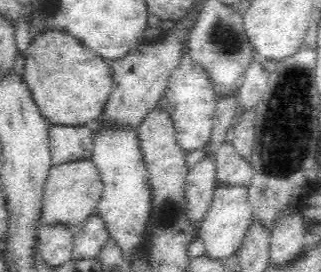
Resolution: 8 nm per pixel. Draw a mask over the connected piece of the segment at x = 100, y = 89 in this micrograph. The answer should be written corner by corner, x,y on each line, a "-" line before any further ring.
46,33
29,45
24,55
22,83
27,88
40,117
49,126
94,127
112,88
108,62
67,33

